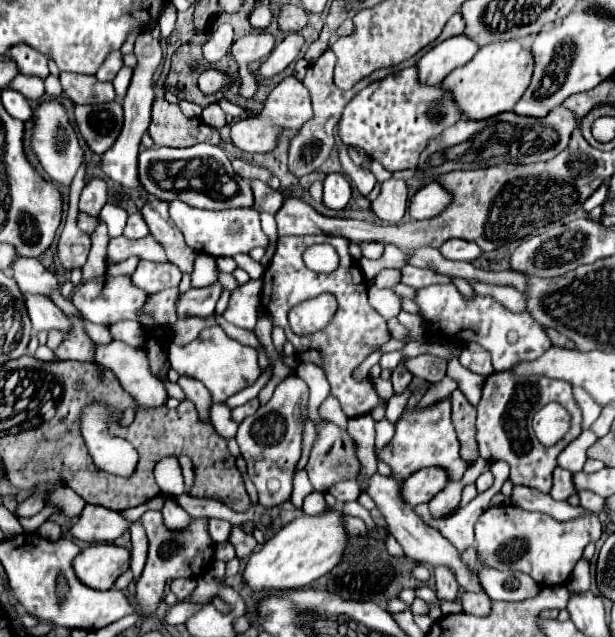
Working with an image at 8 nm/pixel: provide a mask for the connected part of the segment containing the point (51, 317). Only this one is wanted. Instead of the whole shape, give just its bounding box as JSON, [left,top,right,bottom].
[24,293,70,333]

